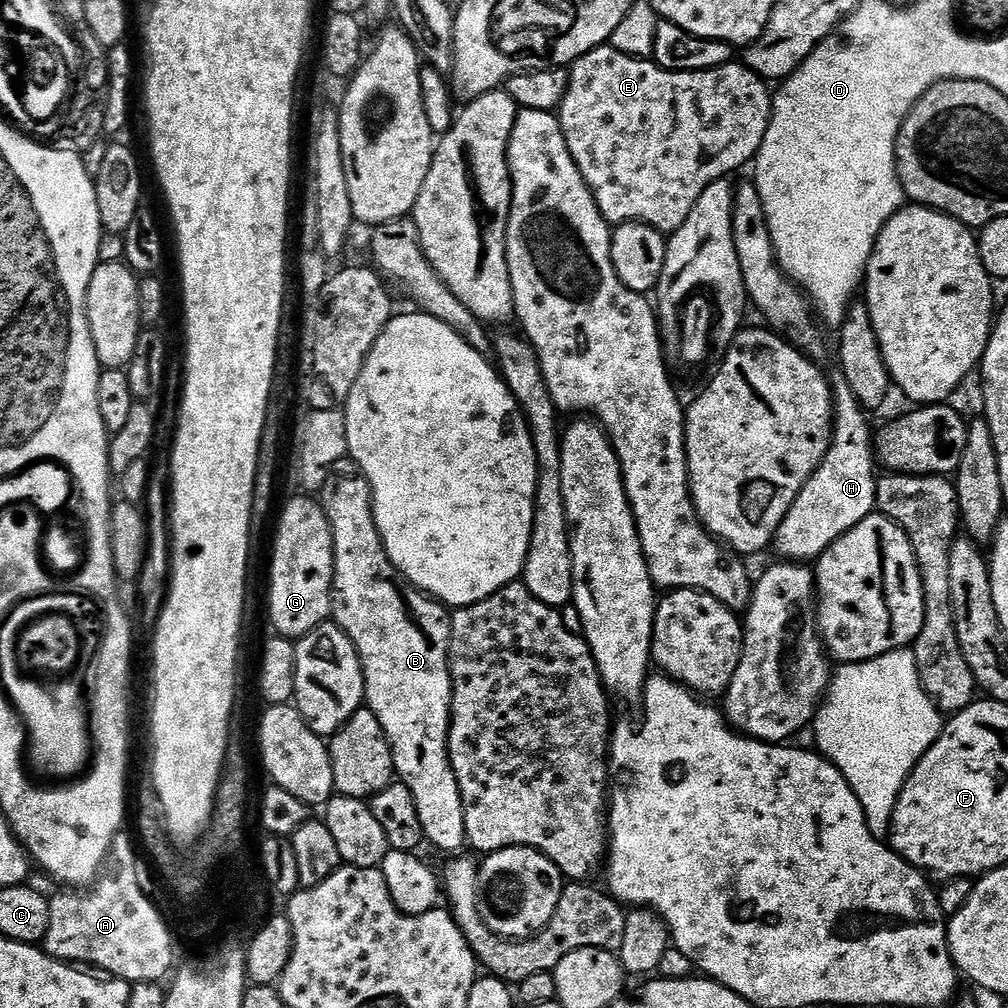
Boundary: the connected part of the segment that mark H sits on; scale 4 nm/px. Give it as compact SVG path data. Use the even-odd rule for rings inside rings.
M833 372L830 376L834 417L832 444L776 532L774 548L788 562L815 561L840 536L873 515L876 508L878 468L874 463L874 428L868 425L869 413L858 402L854 390L850 390L850 382L846 382L843 372Z

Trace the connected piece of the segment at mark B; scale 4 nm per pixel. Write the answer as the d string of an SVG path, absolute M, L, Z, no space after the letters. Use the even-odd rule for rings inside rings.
M333 474L328 477L328 481L325 482L324 487L322 489L322 497L324 496L324 500L322 499L322 507L326 515L328 515L328 521L330 522L330 526L332 527L332 545L334 546L334 566L336 567L336 579L334 581L334 596L338 601L338 607L334 612L334 620L335 623L343 630L348 637L352 640L352 645L356 647L356 652L360 656L360 664L364 667L364 695L366 697L366 707L371 710L372 713L378 718L378 722L382 726L382 730L388 736L388 745L392 747L392 761L394 762L394 766L396 767L396 776L398 777L399 783L405 784L405 786L410 790L410 794L414 794L414 802L418 806L418 818L422 822L422 830L424 831L425 841L430 845L433 844L434 847L437 848L440 852L452 852L448 854L460 854L465 851L466 841L468 839L468 835L466 834L466 818L464 817L464 807L462 806L462 798L460 797L460 787L458 786L458 782L456 781L456 775L454 774L454 770L452 769L452 765L448 763L448 725L450 723L450 717L452 715L452 675L450 674L450 670L448 669L448 647L450 646L450 623L446 622L449 619L450 612L445 605L429 598L425 593L421 592L420 589L416 588L414 585L408 583L407 580L404 579L403 576L397 572L396 567L392 565L392 559L386 554L386 550L384 549L384 543L382 542L382 538L380 537L380 531L378 530L378 526L376 525L376 519L374 518L374 514L372 513L372 487L368 484L367 480L361 478L359 475L356 476L339 476L339 474Z

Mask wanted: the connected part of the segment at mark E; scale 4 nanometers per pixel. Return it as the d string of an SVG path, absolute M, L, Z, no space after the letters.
M605 46L570 65L568 90L558 115L566 146L609 225L648 224L671 234L686 222L706 186L755 161L772 120L774 96L768 88L740 62L705 72L671 72L651 59L636 59Z

